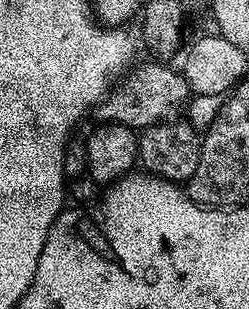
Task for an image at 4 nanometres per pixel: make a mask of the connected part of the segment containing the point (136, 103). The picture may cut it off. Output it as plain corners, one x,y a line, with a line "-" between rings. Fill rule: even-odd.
144,65
133,68
119,82
118,87
113,88
108,96
100,102
98,114
100,121
124,125
127,129
143,131
152,125
158,125
177,116
176,113
185,108
190,101
190,88
188,80
183,72
171,69
168,65

